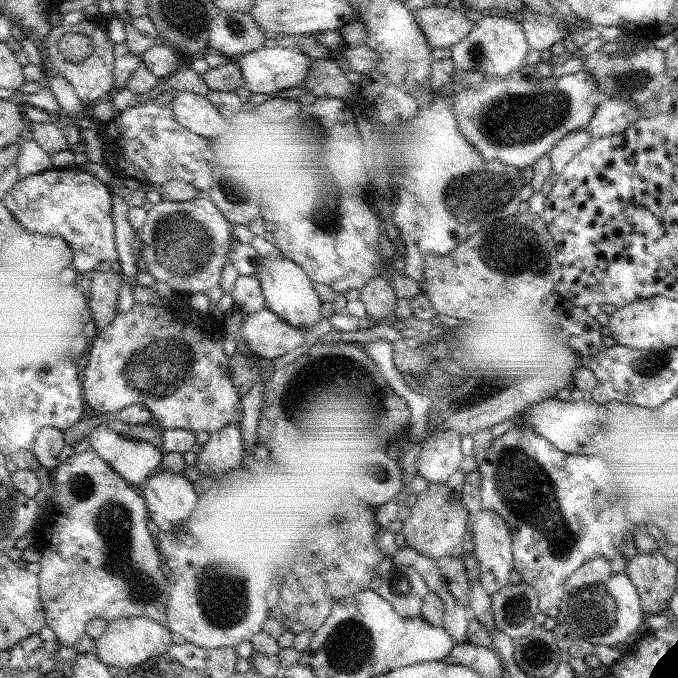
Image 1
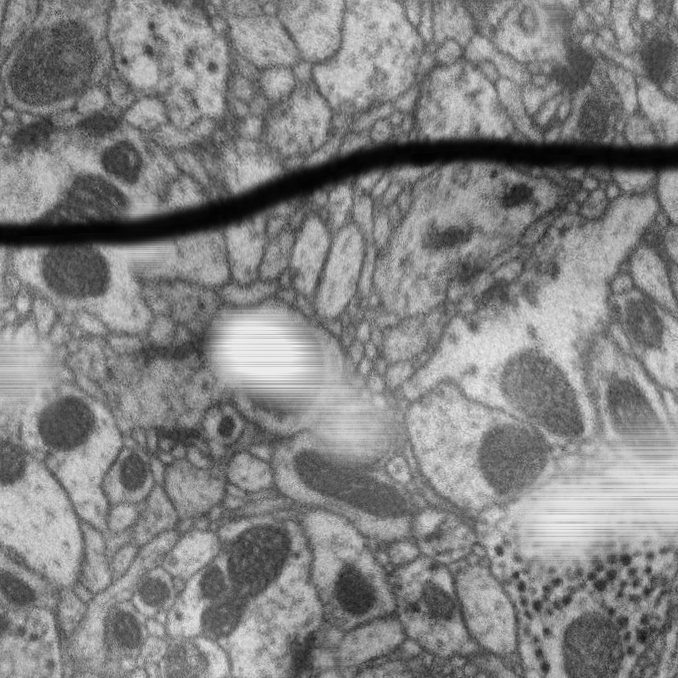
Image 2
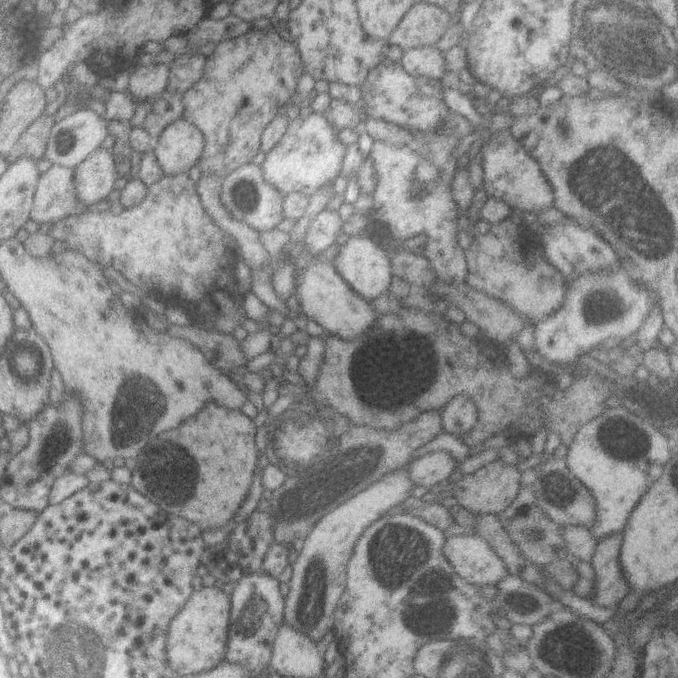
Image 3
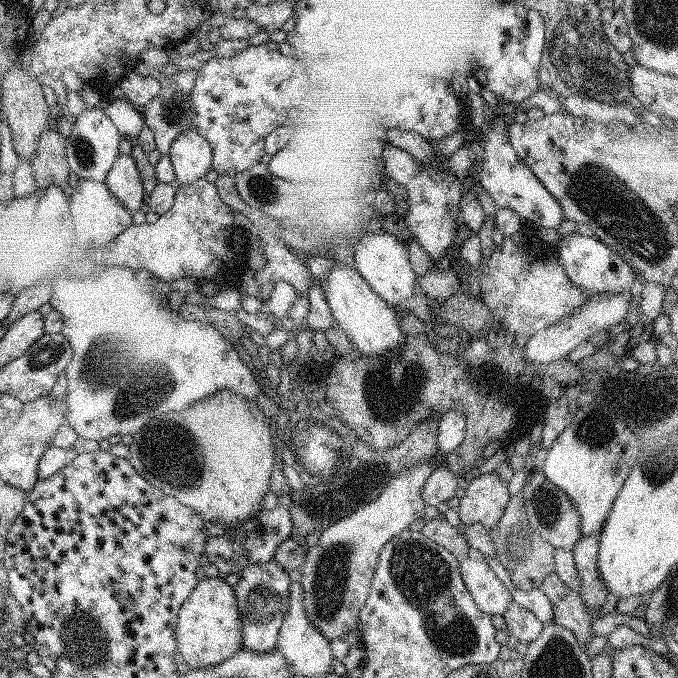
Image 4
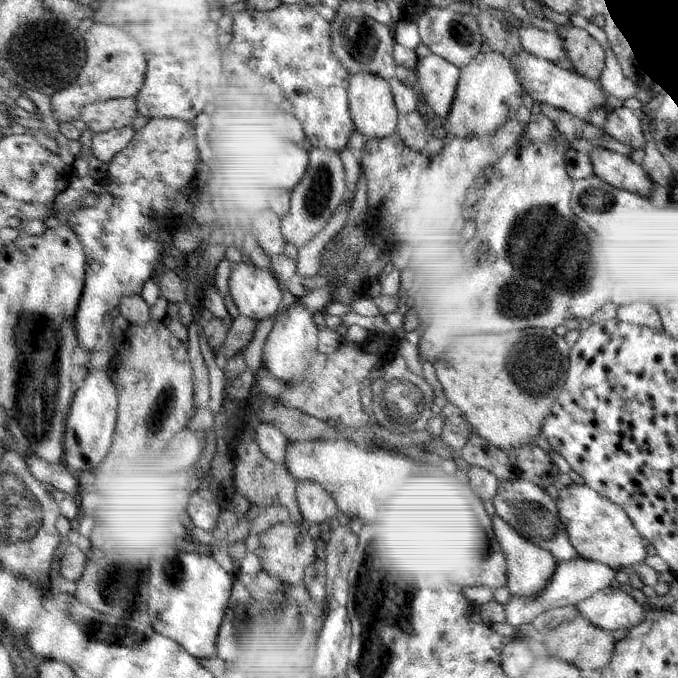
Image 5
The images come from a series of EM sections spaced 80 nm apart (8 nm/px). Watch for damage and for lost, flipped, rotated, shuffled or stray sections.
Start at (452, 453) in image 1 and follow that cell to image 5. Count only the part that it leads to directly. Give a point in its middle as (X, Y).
(317, 503)

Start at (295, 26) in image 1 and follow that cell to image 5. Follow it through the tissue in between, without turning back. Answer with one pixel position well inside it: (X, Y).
(543, 80)

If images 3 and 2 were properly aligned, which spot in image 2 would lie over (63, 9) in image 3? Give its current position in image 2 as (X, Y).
(613, 29)

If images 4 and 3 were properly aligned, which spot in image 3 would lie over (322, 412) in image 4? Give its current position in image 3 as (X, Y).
(308, 408)

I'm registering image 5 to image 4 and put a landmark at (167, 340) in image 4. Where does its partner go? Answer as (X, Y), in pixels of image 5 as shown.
(482, 271)

